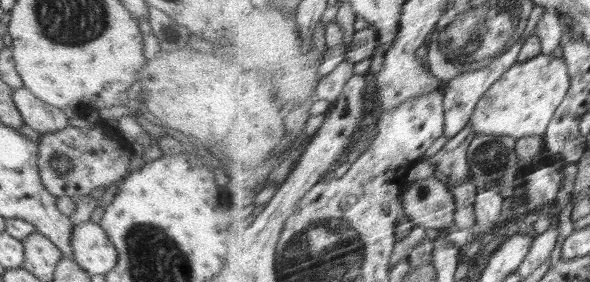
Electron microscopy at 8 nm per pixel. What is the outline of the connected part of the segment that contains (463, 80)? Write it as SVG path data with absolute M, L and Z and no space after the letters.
M520 40L519 43L514 45L510 51L506 52L504 55L498 57L498 59L493 60L490 66L483 68L482 70L467 72L466 74L451 80L447 86L444 88L446 95L445 98L445 135L452 138L456 138L459 132L464 131L472 121L472 116L476 113L476 108L478 103L484 98L484 95L495 86L499 80L515 67L519 63L519 57L524 49L525 44L528 42Z

